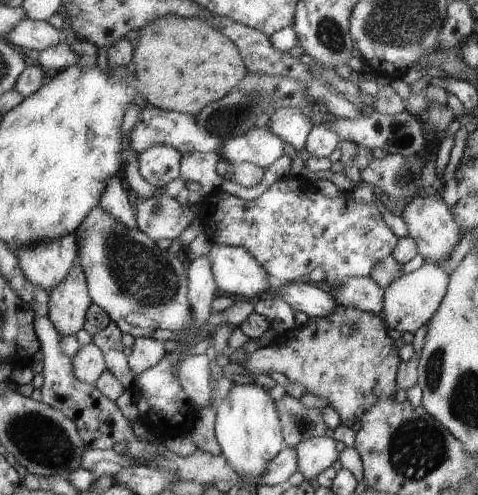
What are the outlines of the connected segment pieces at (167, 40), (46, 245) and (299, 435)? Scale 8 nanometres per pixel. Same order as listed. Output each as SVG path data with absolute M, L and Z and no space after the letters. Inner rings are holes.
M166 16L140 30L131 69L149 105L196 116L212 102L225 98L246 77L248 66L228 36L202 18Z
M76 233L66 234L56 240L42 240L32 242L28 247L22 246L21 250L14 252L19 268L29 283L42 286L49 292L52 291L62 280L68 276L68 270L77 262L80 246L77 243Z
M288 393L274 402L280 412L287 447L296 447L310 438L326 435L328 426L323 419L322 409L306 408L295 395Z

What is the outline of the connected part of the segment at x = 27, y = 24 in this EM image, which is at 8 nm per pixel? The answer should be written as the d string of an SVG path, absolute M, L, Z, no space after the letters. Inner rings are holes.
M22 18L6 38L23 50L44 51L60 42L63 33L51 26L47 21L34 21Z

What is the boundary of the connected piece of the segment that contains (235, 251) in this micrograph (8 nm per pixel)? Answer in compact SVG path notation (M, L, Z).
M214 243L209 254L220 291L245 299L273 288L269 272L248 250Z

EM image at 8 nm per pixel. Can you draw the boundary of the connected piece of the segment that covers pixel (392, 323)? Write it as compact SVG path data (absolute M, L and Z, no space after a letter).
M426 262L421 268L410 274L403 274L392 285L384 289L382 312L386 318L386 326L400 333L416 333L419 328L433 319L441 308L448 290L450 274L444 272L438 263Z

